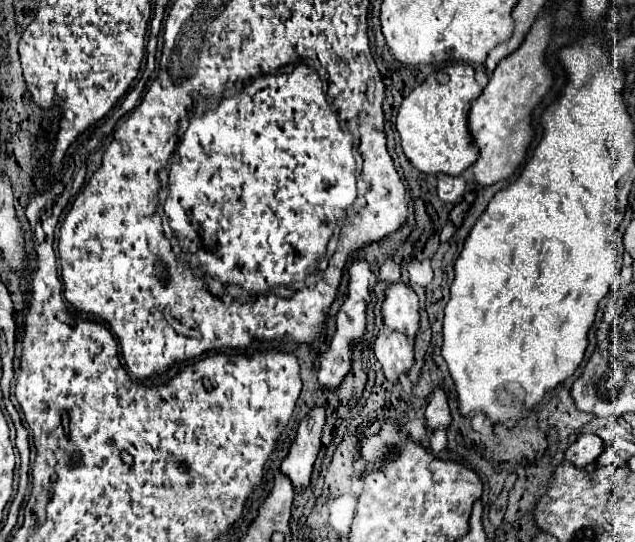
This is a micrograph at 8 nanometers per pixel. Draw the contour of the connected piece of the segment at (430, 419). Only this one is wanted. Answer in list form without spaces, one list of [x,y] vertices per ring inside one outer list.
[[[437,387],[429,399],[427,411],[425,411],[425,419],[427,419],[427,427],[431,431],[437,429],[447,429],[451,423],[451,413],[449,413],[449,405],[447,405],[447,397],[445,393]]]

